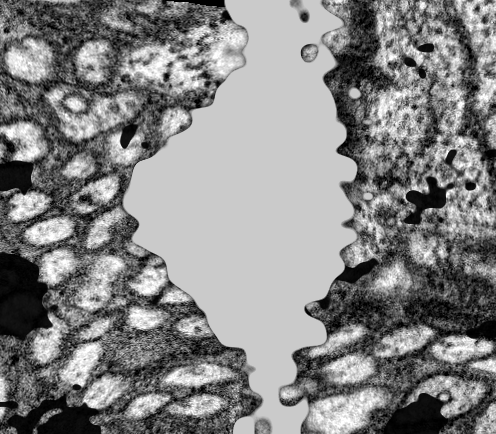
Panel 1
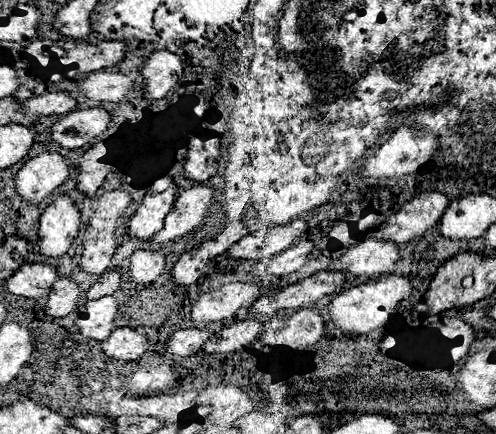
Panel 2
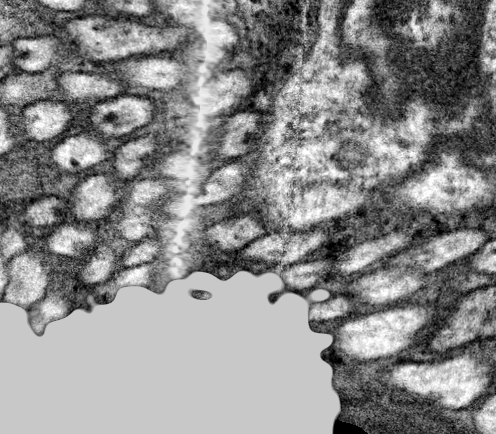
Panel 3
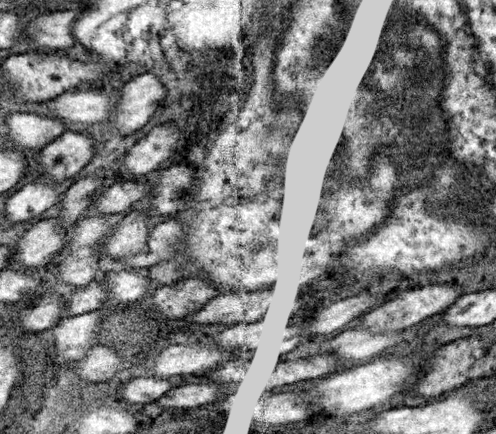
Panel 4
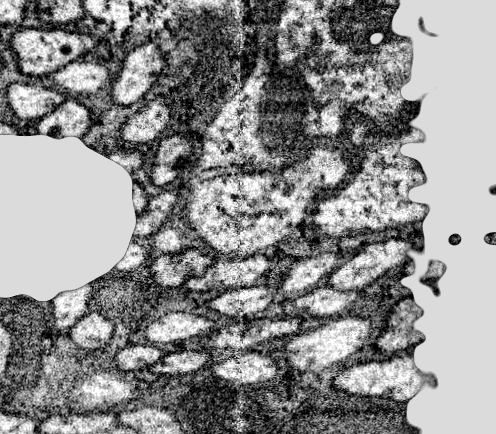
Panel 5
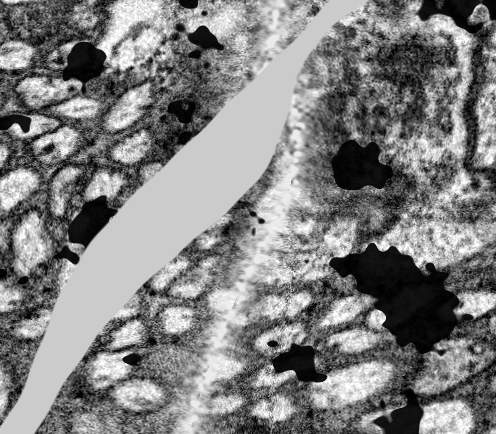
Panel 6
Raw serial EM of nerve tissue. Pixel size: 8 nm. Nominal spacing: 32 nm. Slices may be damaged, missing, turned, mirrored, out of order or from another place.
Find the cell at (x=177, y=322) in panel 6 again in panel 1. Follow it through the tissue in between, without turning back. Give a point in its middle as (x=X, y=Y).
(x=145, y=318)

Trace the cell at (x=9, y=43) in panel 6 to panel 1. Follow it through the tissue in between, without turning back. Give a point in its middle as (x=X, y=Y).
(x=34, y=59)

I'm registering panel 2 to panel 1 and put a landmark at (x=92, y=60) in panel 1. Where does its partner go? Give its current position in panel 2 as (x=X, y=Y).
(x=80, y=16)

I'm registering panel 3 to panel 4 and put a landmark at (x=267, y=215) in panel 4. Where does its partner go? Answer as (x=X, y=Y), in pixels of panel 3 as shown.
(x=326, y=155)

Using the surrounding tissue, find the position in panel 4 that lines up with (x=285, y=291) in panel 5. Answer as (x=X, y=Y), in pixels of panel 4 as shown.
(x=309, y=334)

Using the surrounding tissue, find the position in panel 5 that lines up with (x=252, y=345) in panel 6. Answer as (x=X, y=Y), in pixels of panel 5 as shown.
(x=208, y=308)

